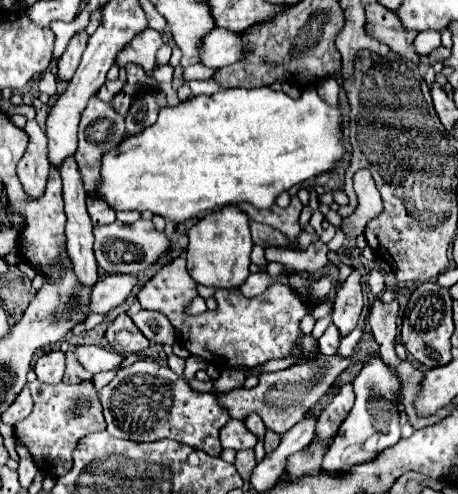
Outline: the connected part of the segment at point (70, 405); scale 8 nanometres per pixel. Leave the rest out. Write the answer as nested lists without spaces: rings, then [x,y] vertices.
[[[40,380],[28,384],[32,398],[34,398],[34,410],[28,418],[20,420],[14,430],[18,438],[28,446],[32,452],[32,458],[38,464],[38,470],[44,476],[50,478],[60,478],[72,468],[72,452],[78,444],[78,440],[90,432],[98,432],[106,428],[104,416],[102,416],[102,406],[98,402],[98,392],[94,384],[82,382],[82,384],[42,384]]]

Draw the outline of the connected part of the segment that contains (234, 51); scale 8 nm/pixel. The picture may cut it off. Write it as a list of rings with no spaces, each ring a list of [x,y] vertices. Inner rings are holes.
[[[214,28],[202,42],[202,64],[210,68],[224,68],[244,58],[244,44],[240,32],[226,28]]]

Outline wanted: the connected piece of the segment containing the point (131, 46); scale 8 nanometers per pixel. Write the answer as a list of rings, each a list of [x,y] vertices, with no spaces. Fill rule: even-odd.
[[[146,28],[138,36],[134,36],[132,42],[128,42],[120,54],[116,56],[116,64],[124,68],[126,64],[140,64],[146,72],[150,72],[156,64],[156,50],[162,46],[160,32]]]

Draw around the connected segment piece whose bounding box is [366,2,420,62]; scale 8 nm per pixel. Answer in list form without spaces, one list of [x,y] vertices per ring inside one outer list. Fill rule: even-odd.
[[[376,2],[368,4],[366,18],[368,18],[366,30],[370,32],[370,36],[388,44],[396,54],[400,54],[412,62],[420,62],[420,56],[414,50],[414,38],[416,38],[418,30],[404,28],[404,24],[400,22],[400,18],[394,12],[378,6]]]

